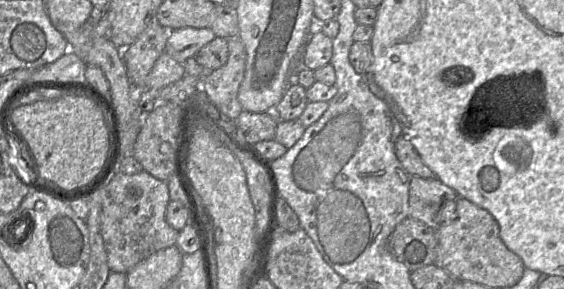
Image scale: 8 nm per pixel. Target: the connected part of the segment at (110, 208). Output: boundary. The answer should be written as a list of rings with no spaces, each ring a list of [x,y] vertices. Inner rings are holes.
[[[144,170],[137,174],[114,174],[106,184],[100,217],[100,232],[111,272],[126,273],[158,250],[176,245],[179,231],[166,221],[169,201],[167,182]]]

